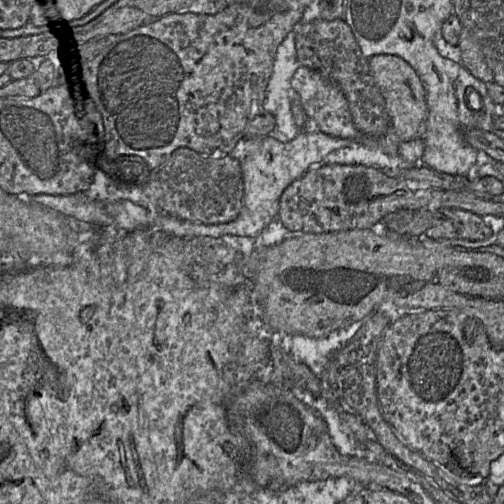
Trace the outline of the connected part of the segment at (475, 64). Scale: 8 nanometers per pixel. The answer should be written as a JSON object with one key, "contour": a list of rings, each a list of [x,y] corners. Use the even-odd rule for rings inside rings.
{"contour":[[[462,28],[458,47],[461,51],[461,64],[477,79],[484,83],[494,81],[494,74],[488,66],[483,51],[469,34]]]}

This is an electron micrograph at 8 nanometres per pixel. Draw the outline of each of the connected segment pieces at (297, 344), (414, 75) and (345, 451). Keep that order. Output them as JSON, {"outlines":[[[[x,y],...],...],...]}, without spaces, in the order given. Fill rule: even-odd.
{"outlines":[[[[370,314],[346,327],[337,329],[324,337],[302,334],[282,336],[282,348],[306,365],[312,373],[322,378],[332,355],[340,350],[365,323]]],[[[376,54],[368,59],[375,84],[384,97],[391,128],[400,141],[421,138],[428,116],[425,87],[416,70],[403,58],[392,54]]],[[[303,392],[303,402],[315,408],[327,421],[329,434],[338,451],[345,456],[353,456],[368,460],[361,452],[361,445],[354,434],[346,429],[344,422],[340,421],[338,413],[330,407],[323,396],[313,396],[310,392]]]]}

